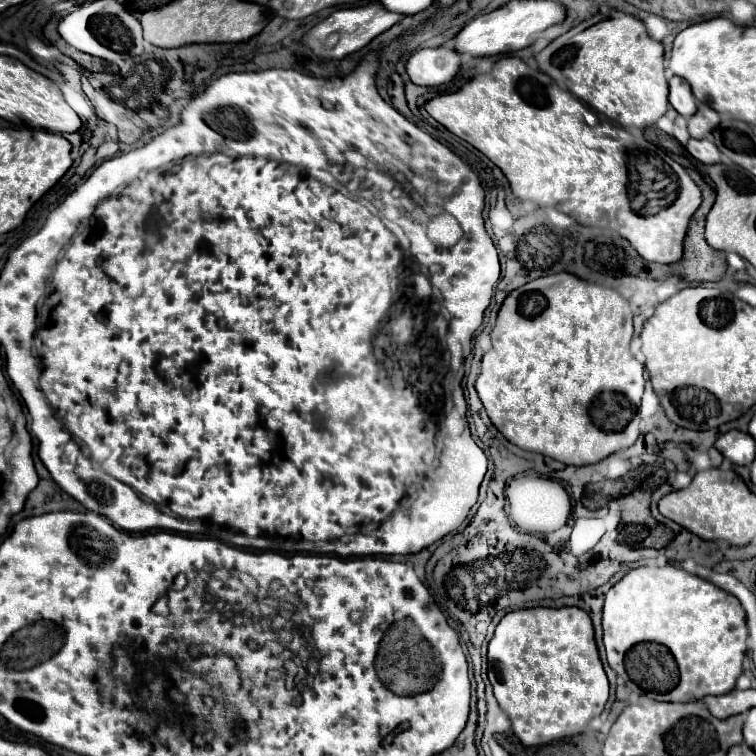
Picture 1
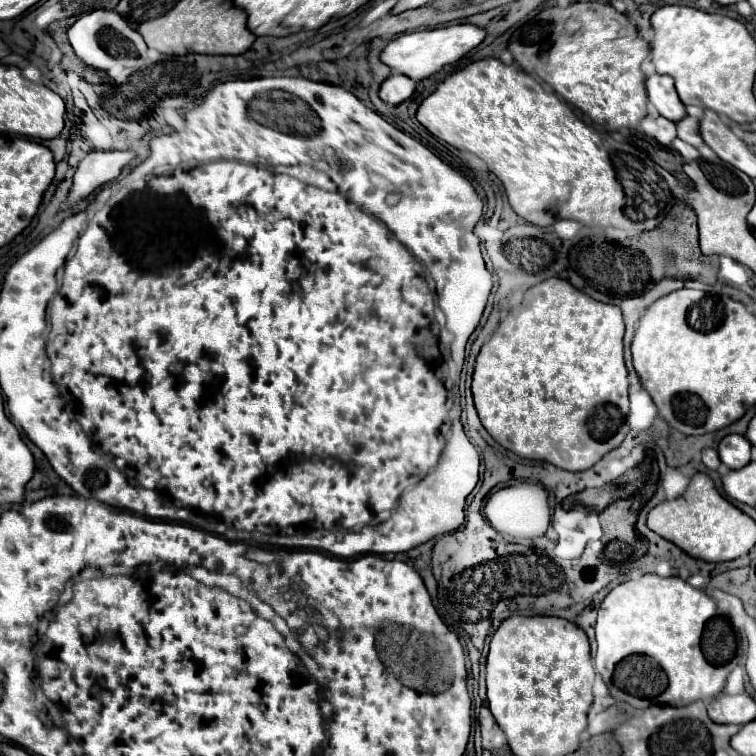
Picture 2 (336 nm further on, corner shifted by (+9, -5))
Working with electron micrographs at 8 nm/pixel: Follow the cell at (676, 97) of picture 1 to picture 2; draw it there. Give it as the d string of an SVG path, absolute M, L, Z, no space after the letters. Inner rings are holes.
M660 74L648 76L646 90L648 90L648 100L656 106L656 110L664 118L678 122L686 116L686 106L680 102L674 88L674 80L670 76L660 76Z

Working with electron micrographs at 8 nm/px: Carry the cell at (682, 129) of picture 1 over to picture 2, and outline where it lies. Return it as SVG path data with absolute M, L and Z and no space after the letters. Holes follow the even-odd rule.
M658 116L656 118L656 124L658 124L658 132L656 132L656 140L662 144L662 146L672 146L672 140L676 138L676 124Z

